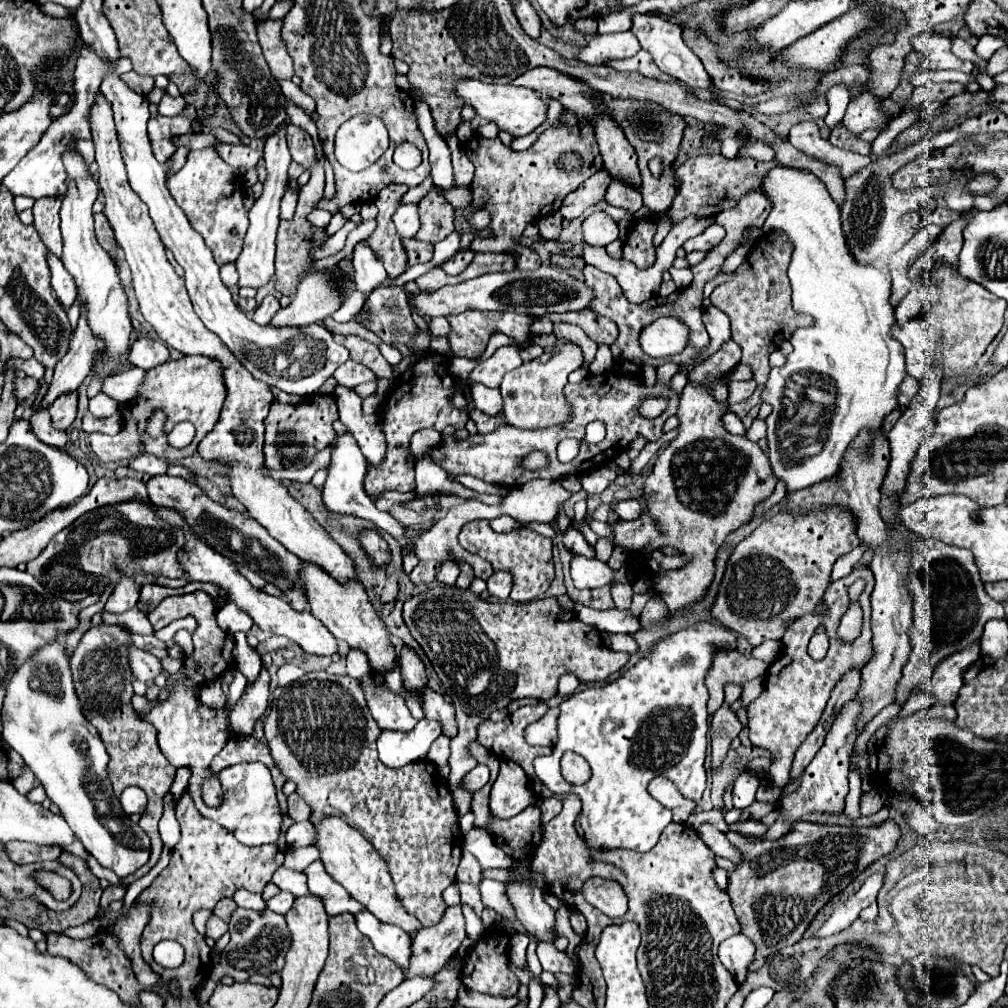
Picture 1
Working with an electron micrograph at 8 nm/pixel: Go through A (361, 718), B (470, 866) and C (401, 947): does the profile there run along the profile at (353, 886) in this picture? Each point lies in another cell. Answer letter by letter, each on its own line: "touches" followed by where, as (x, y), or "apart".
A: touches (383, 860)
B: apart
C: touches (387, 923)

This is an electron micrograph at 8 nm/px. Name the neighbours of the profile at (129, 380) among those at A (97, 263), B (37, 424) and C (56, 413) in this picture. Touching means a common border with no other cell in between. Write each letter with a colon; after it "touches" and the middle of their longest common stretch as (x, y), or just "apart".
A: touches (105, 378)
B: apart
C: apart

